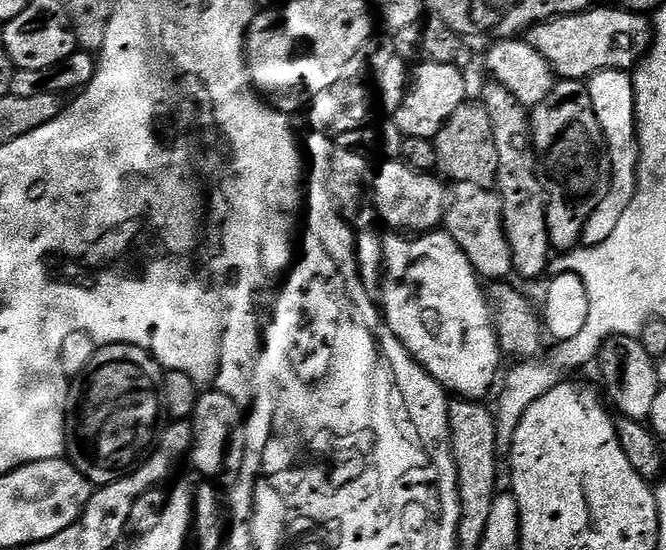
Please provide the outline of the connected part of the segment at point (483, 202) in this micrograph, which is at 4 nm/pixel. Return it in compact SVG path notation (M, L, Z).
M474 182L456 184L450 192L443 227L458 242L477 276L488 282L504 282L513 275L512 250L504 233L504 202L492 188L474 186Z

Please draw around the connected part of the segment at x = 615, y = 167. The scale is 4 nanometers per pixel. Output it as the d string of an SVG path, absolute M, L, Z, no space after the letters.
M606 70L594 74L587 81L587 85L590 98L594 102L594 110L598 114L598 122L602 122L604 137L608 143L608 153L612 159L612 189L608 191L606 198L602 198L598 210L590 214L582 237L585 245L593 246L606 242L606 238L614 234L614 226L618 226L618 218L626 214L630 202L636 196L640 141L636 122L636 86L633 77L624 70Z

